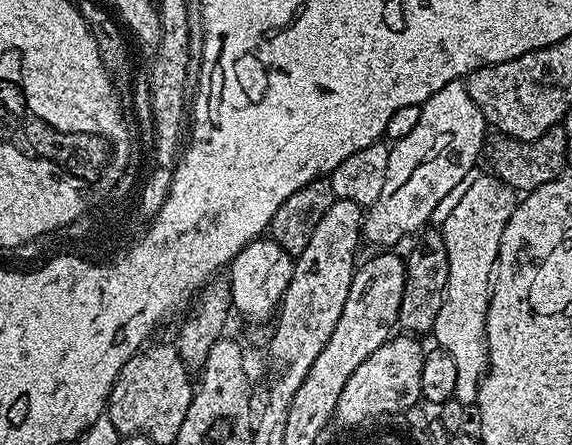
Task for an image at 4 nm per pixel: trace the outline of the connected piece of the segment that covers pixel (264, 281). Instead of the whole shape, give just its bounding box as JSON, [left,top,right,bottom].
[227,236,294,322]

